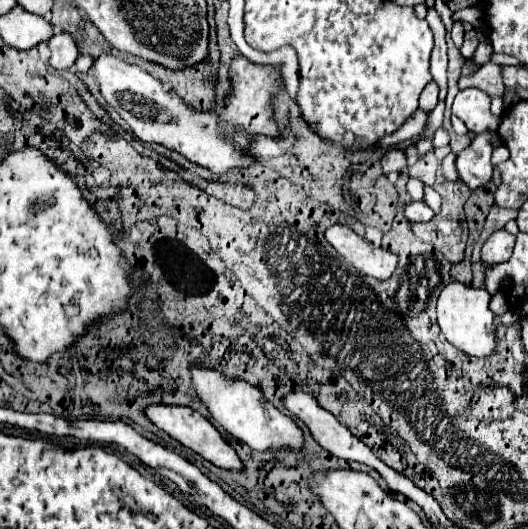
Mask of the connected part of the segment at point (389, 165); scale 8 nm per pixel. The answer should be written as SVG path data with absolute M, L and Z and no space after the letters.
M389 150L389 152L383 156L381 164L383 164L385 174L389 174L389 172L401 172L401 170L405 170L405 166L407 166L407 162L405 162L405 152L403 152L403 150Z

